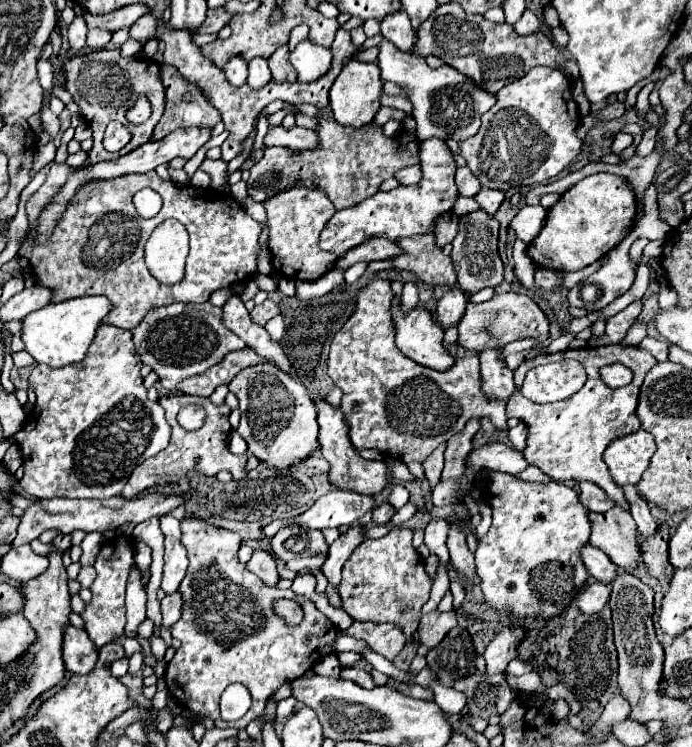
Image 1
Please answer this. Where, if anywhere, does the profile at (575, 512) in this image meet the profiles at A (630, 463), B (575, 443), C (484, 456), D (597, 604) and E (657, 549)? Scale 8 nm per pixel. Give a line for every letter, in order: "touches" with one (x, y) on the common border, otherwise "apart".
A: apart
B: touches (559, 481)
C: touches (501, 471)
D: touches (583, 588)
E: apart

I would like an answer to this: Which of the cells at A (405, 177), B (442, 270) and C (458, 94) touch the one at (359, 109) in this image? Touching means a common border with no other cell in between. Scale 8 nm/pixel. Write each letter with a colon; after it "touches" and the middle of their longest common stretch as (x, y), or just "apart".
A: apart
B: apart
C: touches (379, 72)

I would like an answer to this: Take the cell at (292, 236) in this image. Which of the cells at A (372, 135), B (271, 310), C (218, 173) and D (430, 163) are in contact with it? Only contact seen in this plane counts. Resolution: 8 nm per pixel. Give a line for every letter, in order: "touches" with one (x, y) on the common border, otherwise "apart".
A: touches (306, 186)
B: apart
C: apart
D: touches (320, 235)

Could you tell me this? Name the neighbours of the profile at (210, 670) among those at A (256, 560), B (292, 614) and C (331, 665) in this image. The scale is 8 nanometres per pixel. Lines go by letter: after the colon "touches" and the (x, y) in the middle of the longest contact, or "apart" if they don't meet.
A: touches (258, 577)
B: touches (282, 618)
C: touches (321, 658)

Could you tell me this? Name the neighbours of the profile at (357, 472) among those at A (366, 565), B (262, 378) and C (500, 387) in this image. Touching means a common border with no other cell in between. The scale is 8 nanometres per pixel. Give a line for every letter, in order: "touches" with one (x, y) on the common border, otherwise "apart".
A: apart
B: touches (316, 422)
C: apart

